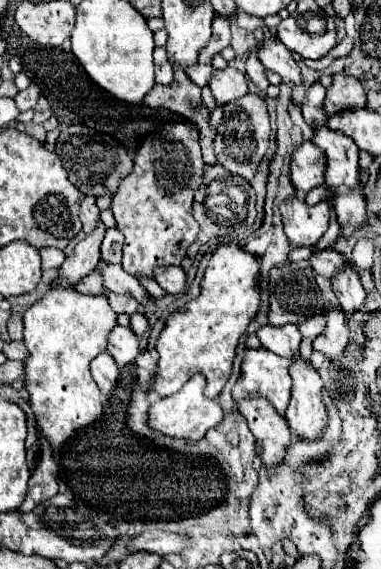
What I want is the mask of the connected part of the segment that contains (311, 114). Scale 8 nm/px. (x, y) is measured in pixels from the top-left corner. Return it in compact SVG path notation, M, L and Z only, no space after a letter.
M317 82L315 86L309 88L305 100L303 100L303 118L305 122L311 126L325 126L327 124L327 114L323 110L323 102L325 102L325 88Z

